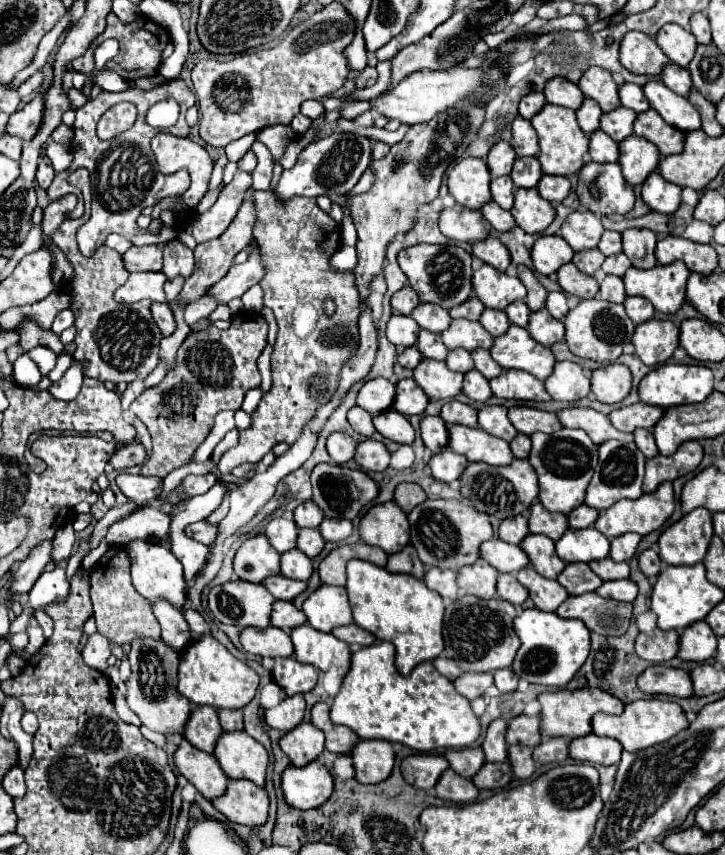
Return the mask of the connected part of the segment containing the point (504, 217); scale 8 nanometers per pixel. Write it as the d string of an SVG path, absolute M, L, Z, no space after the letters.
M494 200L486 202L486 204L482 206L480 212L482 212L484 218L492 224L492 228L496 228L496 230L500 230L500 232L508 232L508 230L514 226L514 218L512 218L512 214L510 214L508 210L500 208Z

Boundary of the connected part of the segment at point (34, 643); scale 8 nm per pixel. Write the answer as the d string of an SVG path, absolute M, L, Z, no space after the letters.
M32 618L32 622L30 622L30 626L28 626L28 636L30 636L30 642L28 642L28 646L26 646L26 656L34 656L40 648L42 648L42 644L44 644L44 634L42 634L42 628L38 626L38 622Z

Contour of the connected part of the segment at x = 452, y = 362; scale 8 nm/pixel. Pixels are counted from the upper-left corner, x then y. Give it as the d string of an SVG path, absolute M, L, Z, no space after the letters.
M458 348L458 350L450 350L450 354L446 358L446 366L450 370L454 370L454 372L462 372L464 374L464 372L468 372L468 370L474 368L474 362L472 362L468 350Z

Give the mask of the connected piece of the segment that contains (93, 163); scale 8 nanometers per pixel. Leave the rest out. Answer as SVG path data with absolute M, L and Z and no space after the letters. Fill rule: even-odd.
M176 78L170 82L164 82L162 86L154 90L138 90L138 88L128 88L124 92L102 92L98 98L90 98L82 108L76 110L76 122L74 122L74 140L72 140L72 150L74 150L74 164L72 170L76 168L86 168L90 172L92 180L92 216L90 220L78 228L78 246L84 256L90 256L100 248L106 240L108 234L116 232L134 246L144 246L144 244L162 244L168 242L170 238L176 236L170 228L162 230L160 234L150 234L148 230L140 230L136 226L136 218L146 206L152 206L160 198L166 198L170 194L184 194L190 186L190 176L188 174L172 174L164 176L154 162L154 154L150 150L150 138L158 132L170 132L174 136L188 136L190 126L186 124L186 110L196 104L194 92L184 84L184 80ZM174 98L180 104L180 118L174 126L170 128L152 128L146 124L146 112L150 106L154 106L160 100ZM116 102L132 102L138 108L138 118L130 130L124 134L112 138L112 140L100 140L96 136L96 122L100 116Z

